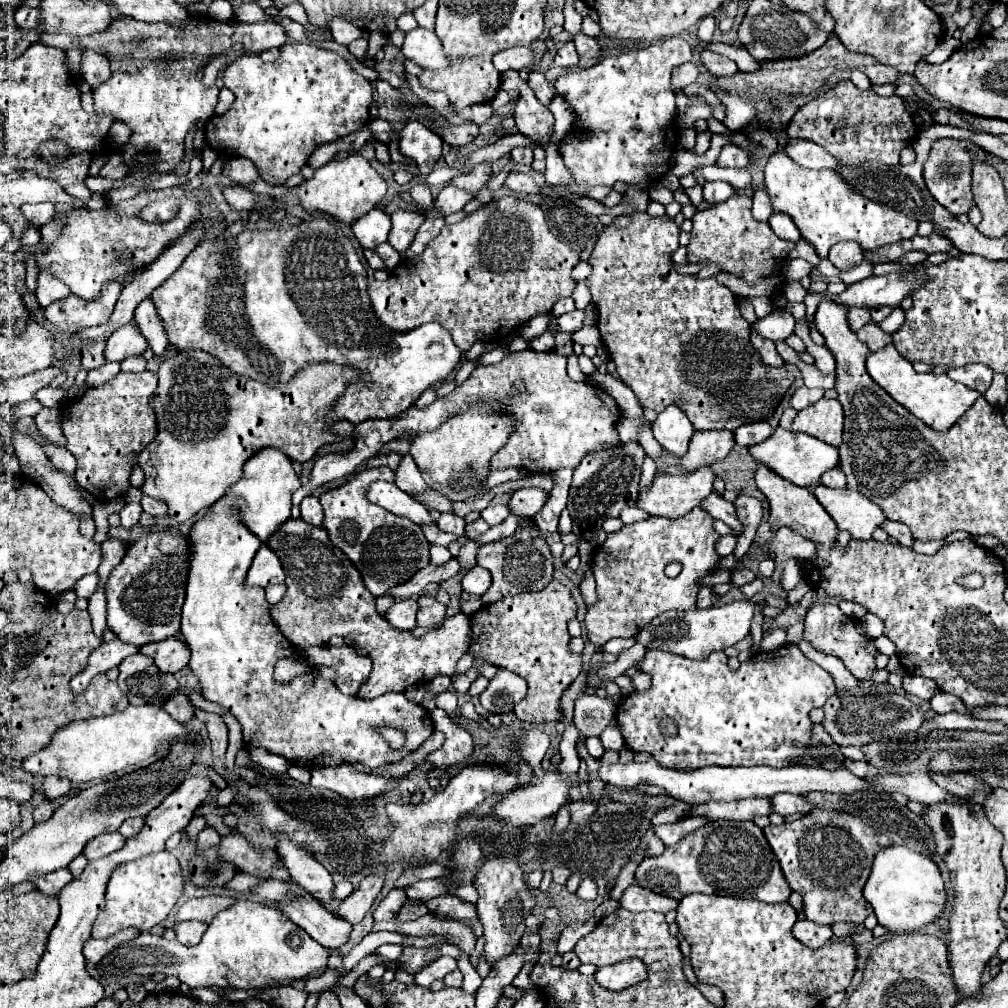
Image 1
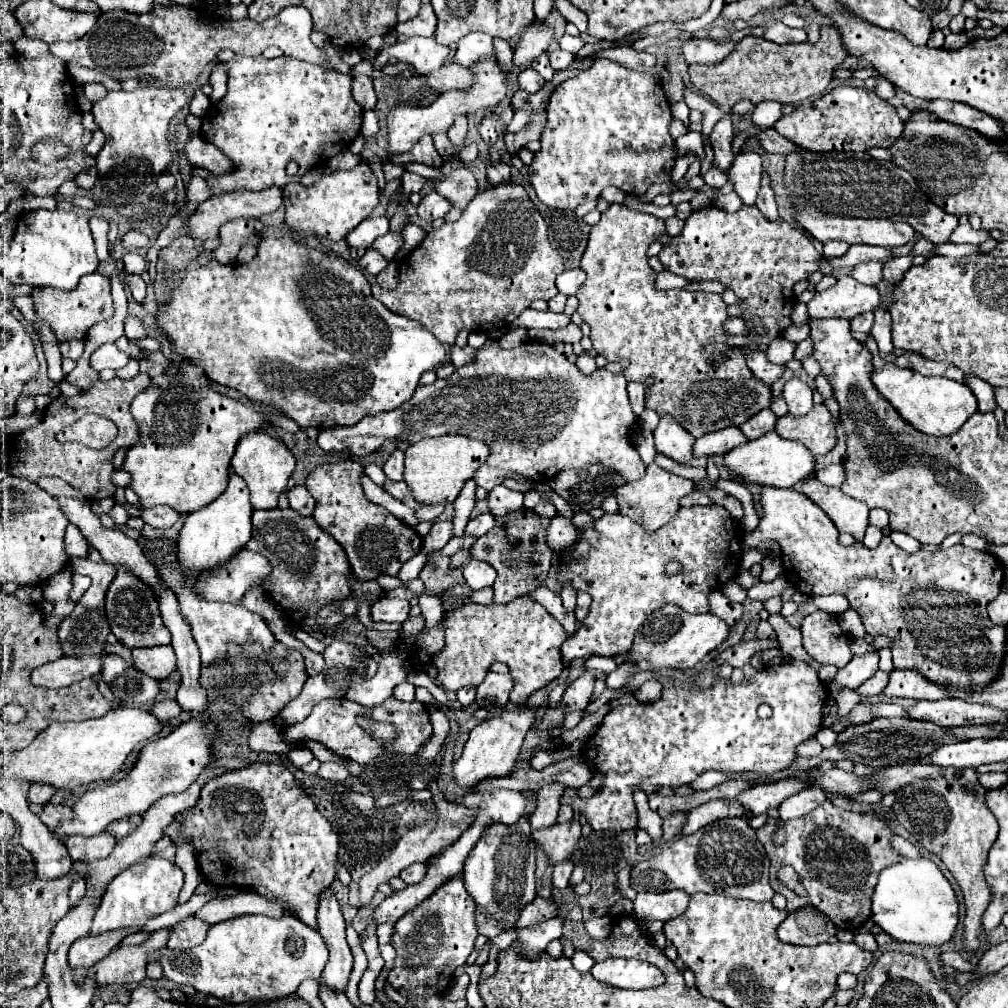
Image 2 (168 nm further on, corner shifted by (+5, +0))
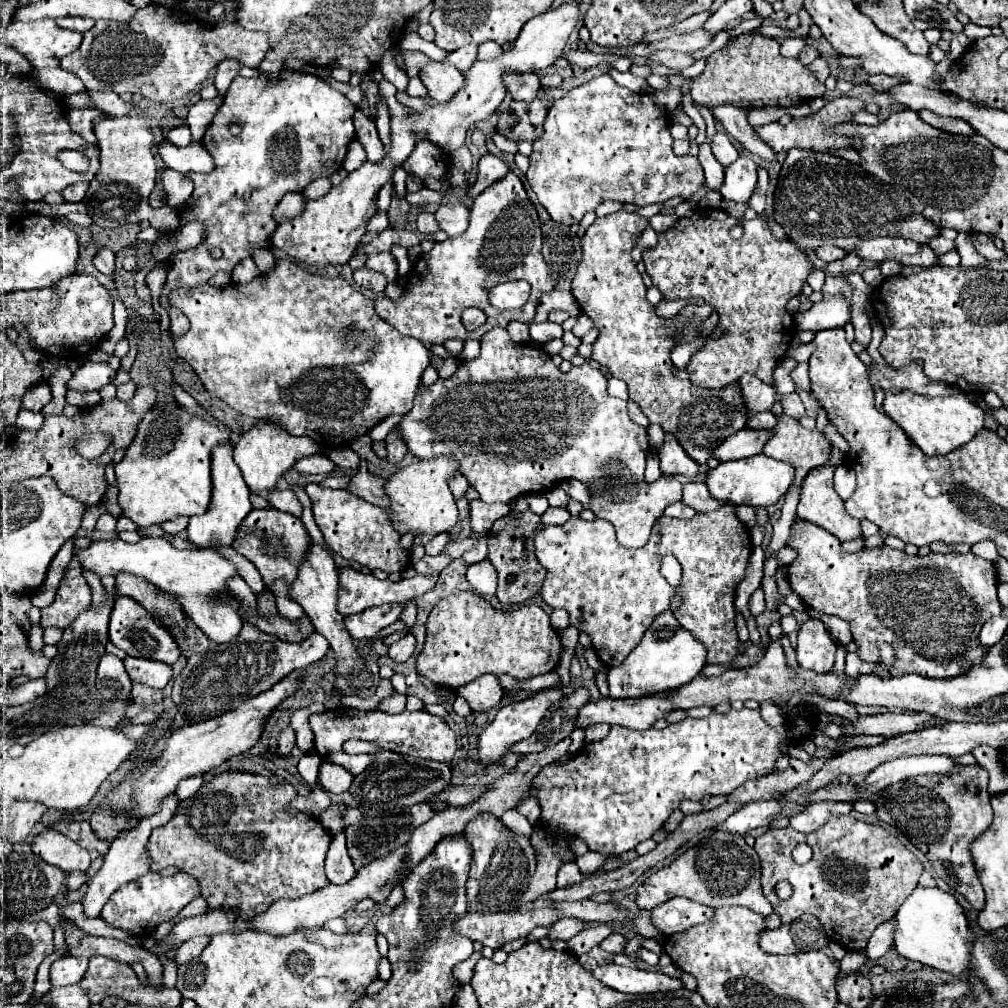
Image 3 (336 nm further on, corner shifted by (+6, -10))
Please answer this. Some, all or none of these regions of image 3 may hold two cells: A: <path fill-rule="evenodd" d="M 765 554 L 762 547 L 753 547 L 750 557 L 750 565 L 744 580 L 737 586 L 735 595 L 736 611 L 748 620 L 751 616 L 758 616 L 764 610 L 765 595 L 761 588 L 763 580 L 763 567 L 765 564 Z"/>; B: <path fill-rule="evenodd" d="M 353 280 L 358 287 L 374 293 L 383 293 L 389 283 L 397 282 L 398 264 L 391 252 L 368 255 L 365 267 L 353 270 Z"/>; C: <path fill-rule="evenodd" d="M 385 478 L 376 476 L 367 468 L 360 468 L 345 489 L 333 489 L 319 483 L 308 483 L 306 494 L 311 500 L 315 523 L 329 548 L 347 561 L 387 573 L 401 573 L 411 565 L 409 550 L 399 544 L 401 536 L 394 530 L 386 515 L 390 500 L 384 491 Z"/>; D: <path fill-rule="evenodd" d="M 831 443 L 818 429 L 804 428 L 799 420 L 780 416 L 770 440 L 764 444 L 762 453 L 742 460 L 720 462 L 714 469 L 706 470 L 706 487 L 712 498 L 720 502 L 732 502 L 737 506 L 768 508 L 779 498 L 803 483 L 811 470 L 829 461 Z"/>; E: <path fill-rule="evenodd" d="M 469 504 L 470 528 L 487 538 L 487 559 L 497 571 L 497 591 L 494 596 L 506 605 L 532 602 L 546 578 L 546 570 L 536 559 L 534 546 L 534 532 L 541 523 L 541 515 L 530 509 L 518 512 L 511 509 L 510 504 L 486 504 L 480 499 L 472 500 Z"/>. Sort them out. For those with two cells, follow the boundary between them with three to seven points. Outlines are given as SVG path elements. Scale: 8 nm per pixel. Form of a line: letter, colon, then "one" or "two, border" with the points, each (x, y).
A: two, border (760, 588), (758, 587), (748, 598), (748, 609), (752, 615)
B: two, border (364, 267), (381, 273), (389, 282)
C: two, border (345, 488), (347, 491), (385, 510)
D: two, border (762, 453), (785, 461), (793, 468), (794, 477), (788, 486), (789, 490)
E: two, border (511, 510), (500, 517), (484, 536)

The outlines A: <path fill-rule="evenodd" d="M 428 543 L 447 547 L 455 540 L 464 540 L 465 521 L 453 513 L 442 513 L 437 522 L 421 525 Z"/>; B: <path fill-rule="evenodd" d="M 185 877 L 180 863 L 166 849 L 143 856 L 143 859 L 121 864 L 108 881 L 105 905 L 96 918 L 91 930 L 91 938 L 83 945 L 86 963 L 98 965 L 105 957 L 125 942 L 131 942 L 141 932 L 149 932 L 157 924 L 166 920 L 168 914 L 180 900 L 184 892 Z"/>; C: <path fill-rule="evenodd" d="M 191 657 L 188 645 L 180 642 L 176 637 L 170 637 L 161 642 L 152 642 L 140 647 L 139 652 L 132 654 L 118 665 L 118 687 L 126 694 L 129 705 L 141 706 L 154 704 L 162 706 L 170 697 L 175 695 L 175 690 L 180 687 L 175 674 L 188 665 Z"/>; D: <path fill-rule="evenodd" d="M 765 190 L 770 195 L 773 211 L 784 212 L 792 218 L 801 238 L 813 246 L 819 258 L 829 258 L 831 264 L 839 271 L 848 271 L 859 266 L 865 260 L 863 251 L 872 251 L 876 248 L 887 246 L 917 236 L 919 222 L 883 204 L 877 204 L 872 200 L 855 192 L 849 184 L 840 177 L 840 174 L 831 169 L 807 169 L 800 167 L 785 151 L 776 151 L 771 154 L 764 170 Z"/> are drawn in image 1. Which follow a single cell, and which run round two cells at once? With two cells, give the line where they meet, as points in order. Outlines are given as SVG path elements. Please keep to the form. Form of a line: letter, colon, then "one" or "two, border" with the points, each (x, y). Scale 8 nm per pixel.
A: two, border (436, 522), (436, 525), (443, 531), (451, 532), (459, 539)
B: two, border (140, 932), (131, 926), (108, 937), (91, 937)
C: two, border (139, 653), (147, 655), (161, 671), (174, 675)
D: two, border (863, 250), (855, 241), (840, 240), (828, 251), (827, 256)

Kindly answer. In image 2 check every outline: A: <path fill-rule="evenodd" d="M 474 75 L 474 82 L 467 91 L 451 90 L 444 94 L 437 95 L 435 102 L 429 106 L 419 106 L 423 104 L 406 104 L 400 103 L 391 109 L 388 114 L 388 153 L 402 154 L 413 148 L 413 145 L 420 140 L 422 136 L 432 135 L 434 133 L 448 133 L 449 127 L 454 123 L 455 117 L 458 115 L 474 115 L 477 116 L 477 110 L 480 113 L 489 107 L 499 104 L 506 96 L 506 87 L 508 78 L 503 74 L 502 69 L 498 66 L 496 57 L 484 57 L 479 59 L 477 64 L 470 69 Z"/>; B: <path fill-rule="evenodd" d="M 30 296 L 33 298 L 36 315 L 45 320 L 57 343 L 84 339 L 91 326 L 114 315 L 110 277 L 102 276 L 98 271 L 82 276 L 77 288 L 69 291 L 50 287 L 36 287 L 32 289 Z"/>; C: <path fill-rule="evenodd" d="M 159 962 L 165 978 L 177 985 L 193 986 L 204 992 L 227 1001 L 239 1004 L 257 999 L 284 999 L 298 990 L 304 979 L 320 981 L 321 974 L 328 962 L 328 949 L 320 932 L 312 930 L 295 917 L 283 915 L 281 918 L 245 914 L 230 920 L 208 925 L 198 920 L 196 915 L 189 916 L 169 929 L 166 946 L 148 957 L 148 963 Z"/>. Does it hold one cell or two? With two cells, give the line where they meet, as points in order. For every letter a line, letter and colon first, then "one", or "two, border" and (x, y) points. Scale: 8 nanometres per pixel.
A: one
B: one
C: two, border (209, 925), (204, 939), (197, 945), (177, 950), (166, 945)

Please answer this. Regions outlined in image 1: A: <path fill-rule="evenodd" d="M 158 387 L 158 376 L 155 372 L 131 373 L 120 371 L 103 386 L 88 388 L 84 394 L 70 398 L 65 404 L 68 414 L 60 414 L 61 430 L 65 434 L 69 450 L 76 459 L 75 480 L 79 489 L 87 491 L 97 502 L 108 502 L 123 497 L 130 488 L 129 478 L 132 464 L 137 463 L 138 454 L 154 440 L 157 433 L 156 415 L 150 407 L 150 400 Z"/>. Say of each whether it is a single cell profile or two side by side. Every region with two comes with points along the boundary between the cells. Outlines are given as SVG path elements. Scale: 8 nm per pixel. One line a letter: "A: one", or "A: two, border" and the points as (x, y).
A: one

